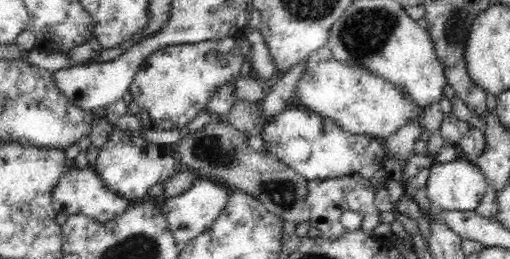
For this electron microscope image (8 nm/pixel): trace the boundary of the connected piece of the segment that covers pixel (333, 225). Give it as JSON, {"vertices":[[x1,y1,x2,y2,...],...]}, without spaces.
{"vertices":[[360,174,347,175,344,178,334,180,310,180,307,182,306,201,310,204,310,224,316,228,320,236,326,239,334,239,340,235,346,235,347,230,341,225,340,217,346,211,357,211,364,217,360,230,366,235,376,237,374,230,382,224,380,210,374,204,374,186,367,183,366,178]]}

